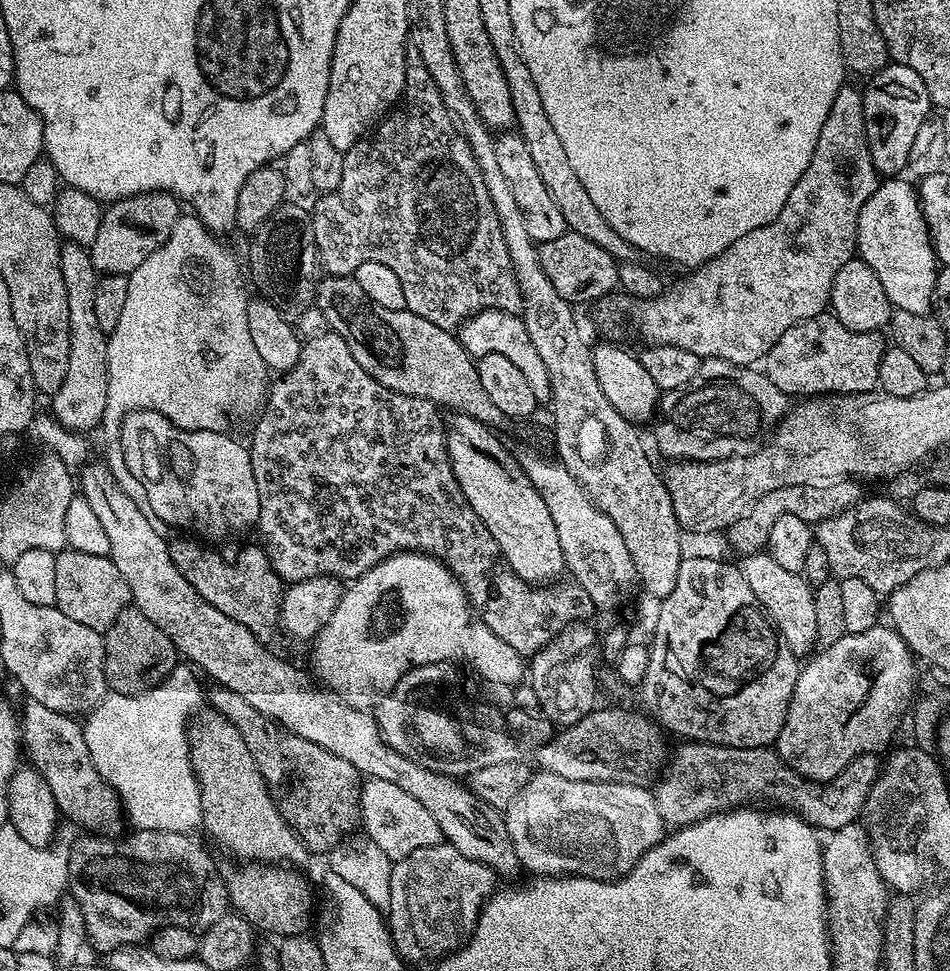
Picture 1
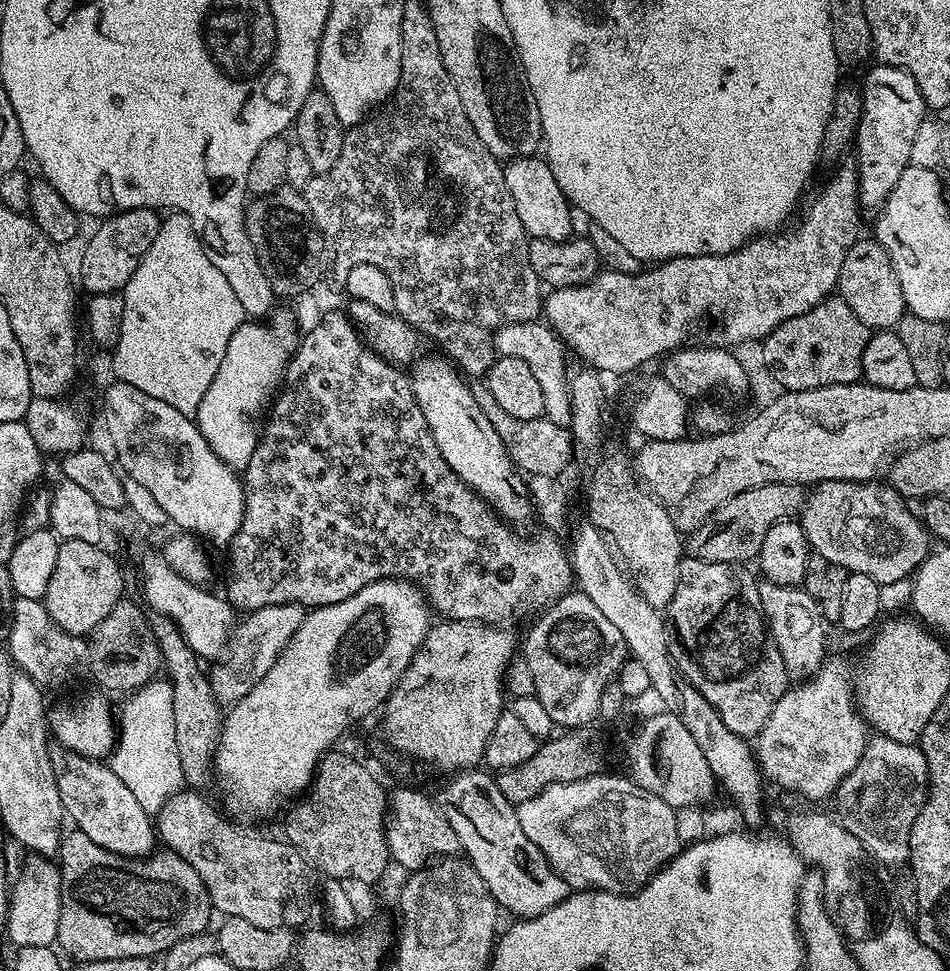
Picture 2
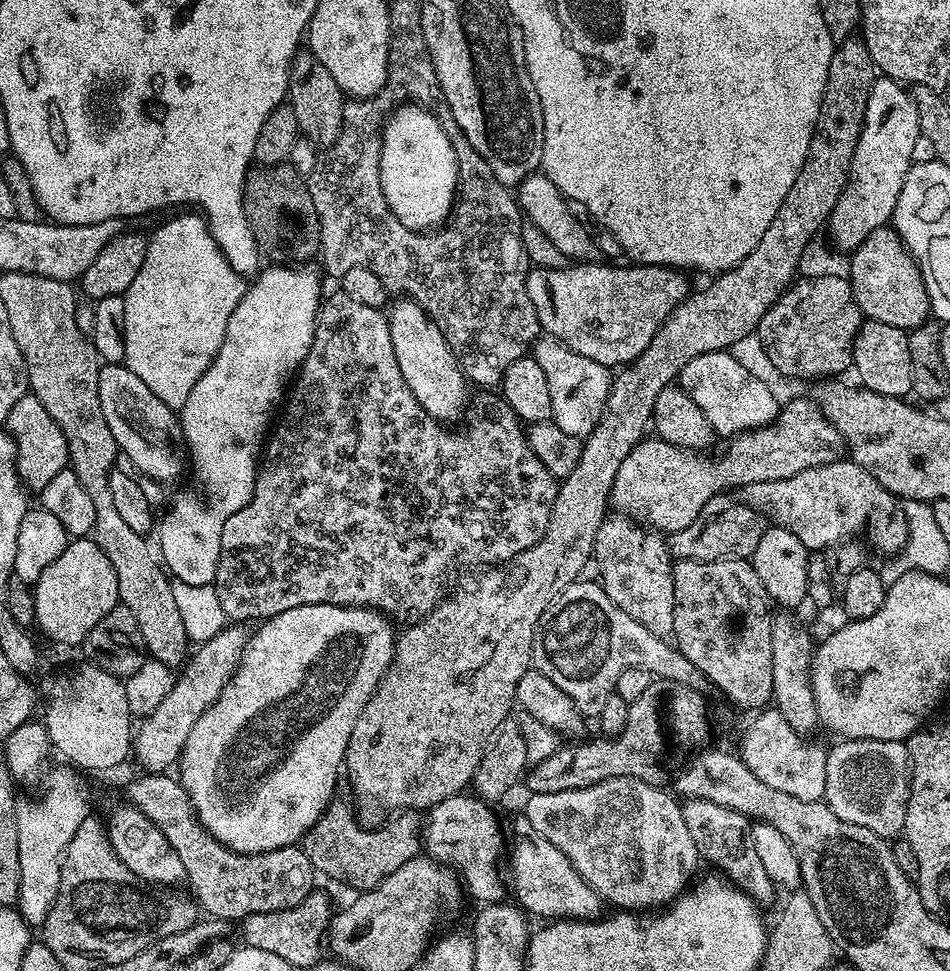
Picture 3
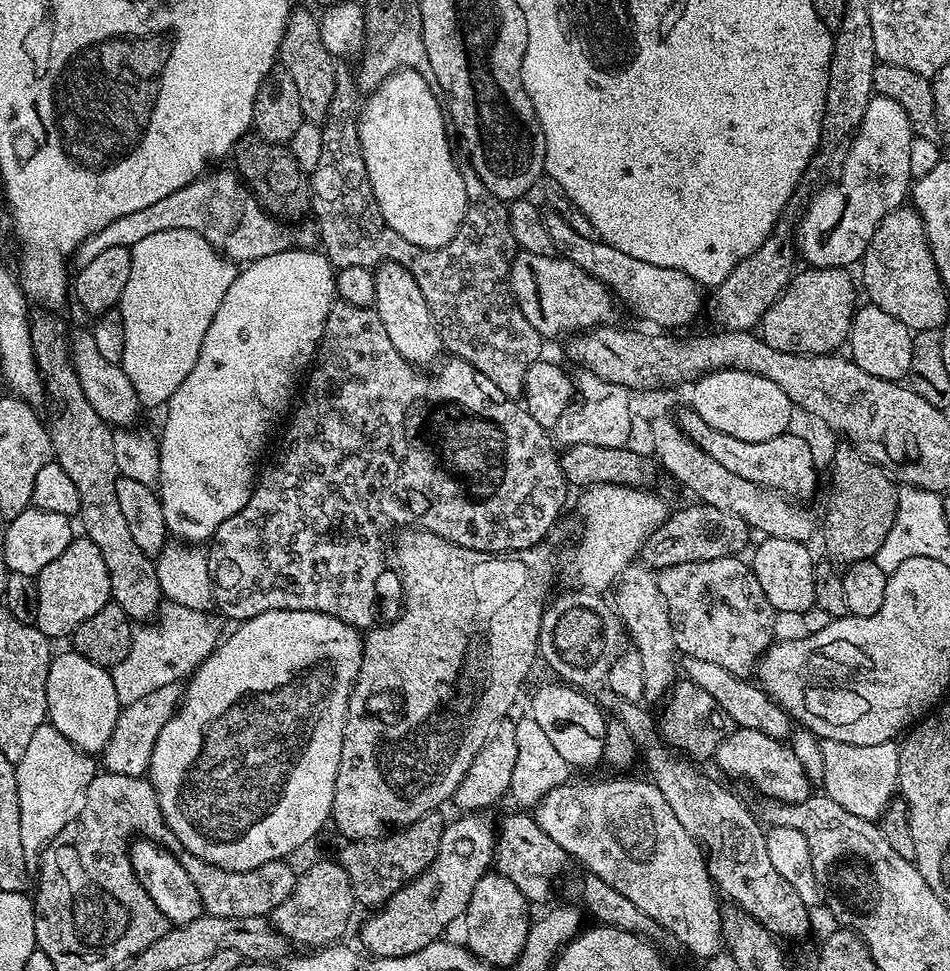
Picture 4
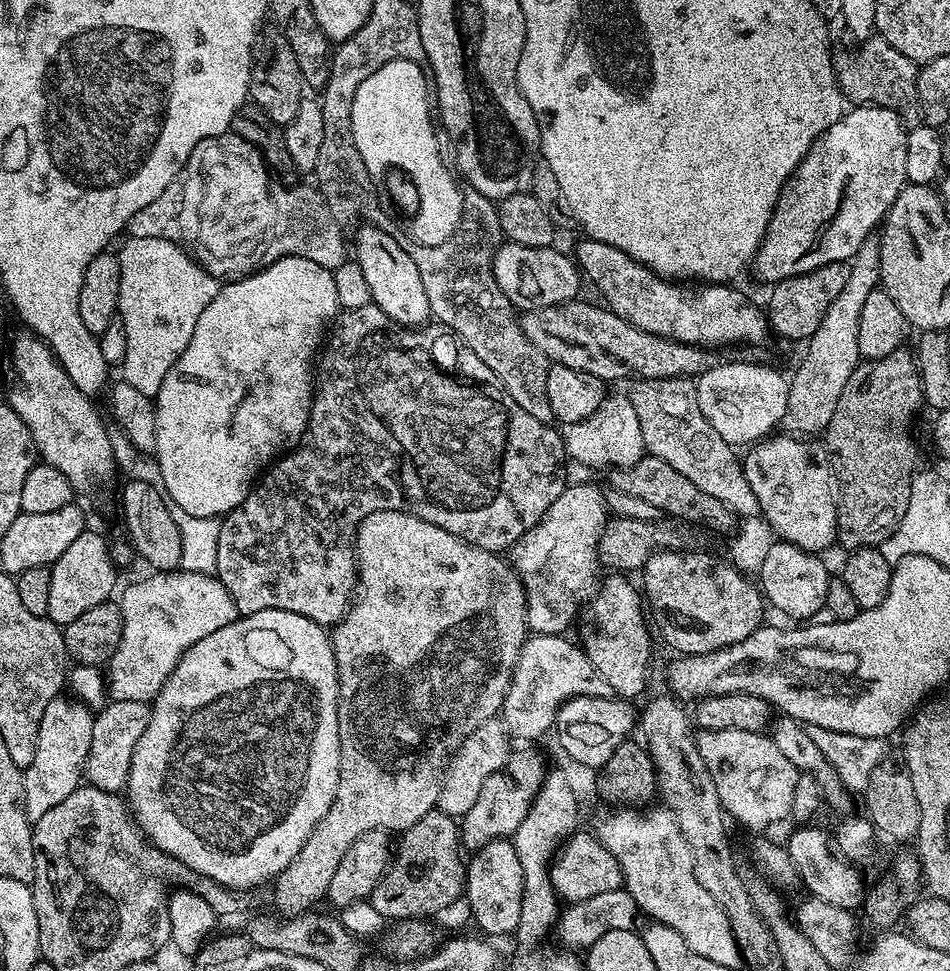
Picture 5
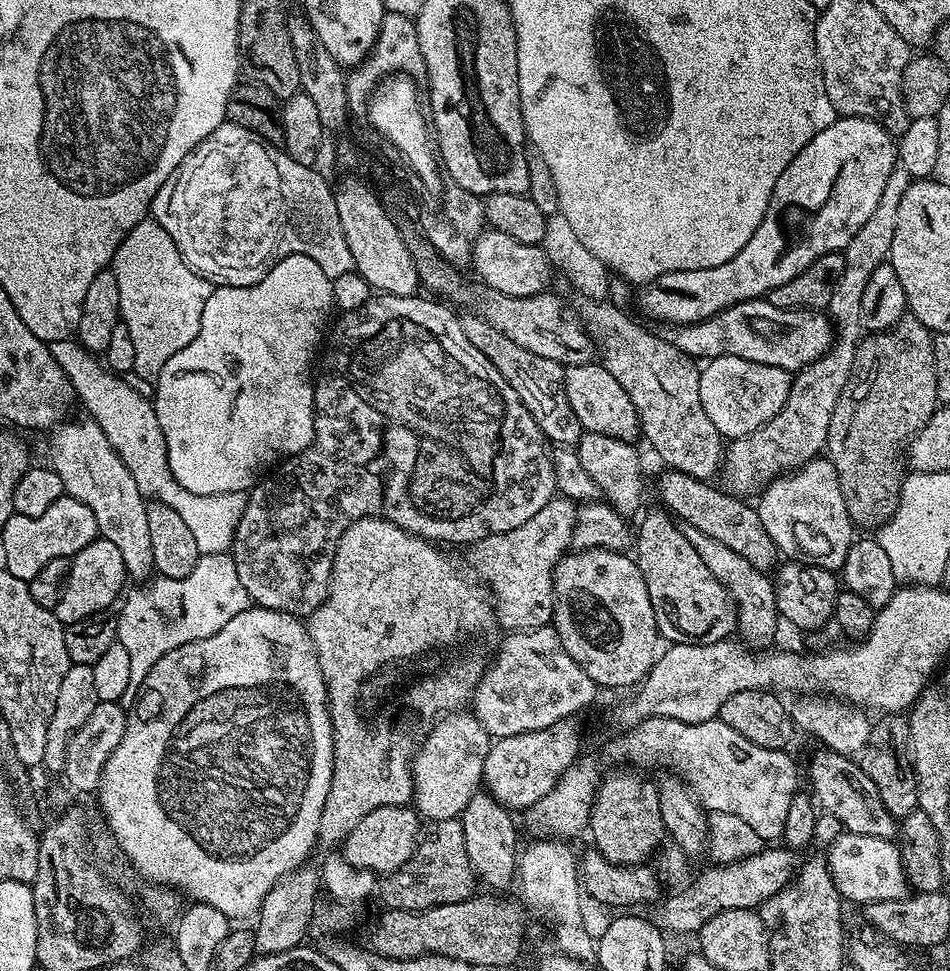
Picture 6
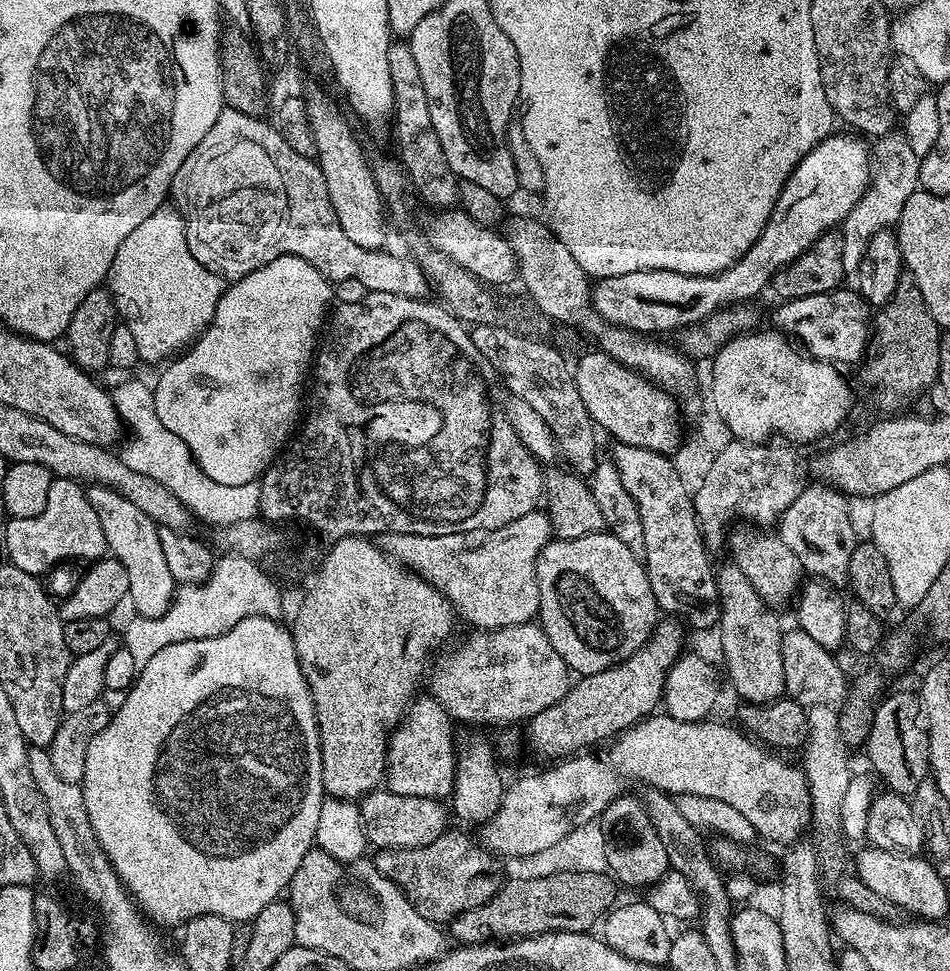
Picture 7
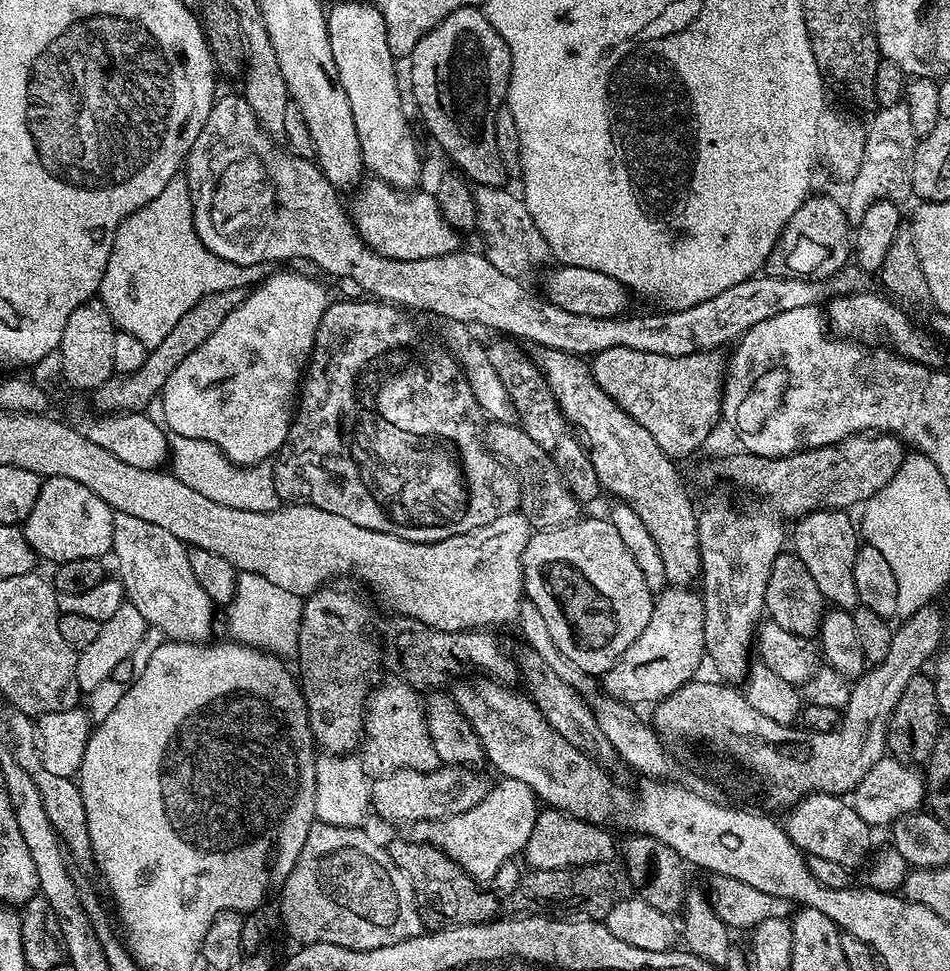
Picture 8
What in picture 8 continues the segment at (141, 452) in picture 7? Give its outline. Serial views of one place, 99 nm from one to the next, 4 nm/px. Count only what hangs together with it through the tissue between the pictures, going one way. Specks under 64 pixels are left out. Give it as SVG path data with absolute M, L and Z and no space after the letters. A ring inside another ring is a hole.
M172 436L170 471L182 482L186 482L186 486L190 486L190 490L198 490L198 494L206 494L206 498L210 498L210 502L222 502L222 506L266 513L275 512L282 504L282 499L275 489L271 463L263 462L248 467L237 466L221 452L218 446L205 440Z

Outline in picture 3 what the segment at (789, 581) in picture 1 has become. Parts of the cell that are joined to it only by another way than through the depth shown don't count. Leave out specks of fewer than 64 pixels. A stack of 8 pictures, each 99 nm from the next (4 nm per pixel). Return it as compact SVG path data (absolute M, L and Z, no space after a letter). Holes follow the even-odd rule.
M780 610L772 618L772 633L770 634L772 669L774 670L772 702L796 733L808 736L819 725L817 708L814 706L812 673L810 671L814 639L812 640L811 634L792 616L795 615Z

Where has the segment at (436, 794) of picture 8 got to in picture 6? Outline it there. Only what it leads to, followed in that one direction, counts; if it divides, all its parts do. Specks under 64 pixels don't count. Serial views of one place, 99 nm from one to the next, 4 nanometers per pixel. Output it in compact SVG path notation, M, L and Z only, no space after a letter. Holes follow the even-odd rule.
M382 806L366 814L342 845L342 856L355 868L382 876L396 872L412 857L422 836L422 820L411 807Z

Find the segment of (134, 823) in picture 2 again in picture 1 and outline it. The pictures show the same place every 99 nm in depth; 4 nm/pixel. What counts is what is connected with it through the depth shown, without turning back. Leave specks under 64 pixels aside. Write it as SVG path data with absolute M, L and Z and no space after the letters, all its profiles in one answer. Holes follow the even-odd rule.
M25 699L24 709L21 707L18 712L18 729L20 732L20 743L23 755L28 756L27 763L36 771L45 784L50 788L54 796L54 802L59 808L59 813L69 816L76 823L81 824L84 830L91 830L100 834L104 828L112 828L119 820L122 820L122 805L120 797L107 782L98 774L94 762L90 758L90 749L86 747L86 738L81 721L74 716L68 716L65 712L50 710L50 706L42 706L42 702L34 702Z

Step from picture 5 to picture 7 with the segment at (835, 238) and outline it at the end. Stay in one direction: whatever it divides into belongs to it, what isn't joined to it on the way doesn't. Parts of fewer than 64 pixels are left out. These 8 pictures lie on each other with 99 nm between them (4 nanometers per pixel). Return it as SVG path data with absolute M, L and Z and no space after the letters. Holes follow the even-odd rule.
M848 135L852 136L827 136L802 158L802 162L798 162L778 194L762 234L754 246L738 258L738 262L709 276L691 276L670 270L638 270L630 274L601 276L590 288L590 303L594 310L619 328L660 334L656 332L675 333L688 328L720 308L755 301L755 296L763 288L767 289L783 268L810 250L818 237L843 224L846 214L854 210L858 198L862 198L868 189L868 180L872 176L872 153L859 135Z

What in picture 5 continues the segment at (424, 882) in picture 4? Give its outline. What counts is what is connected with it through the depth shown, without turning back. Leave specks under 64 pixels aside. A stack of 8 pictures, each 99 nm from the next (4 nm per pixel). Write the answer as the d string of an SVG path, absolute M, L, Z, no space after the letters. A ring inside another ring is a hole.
M524 752L521 756L513 755L509 759L506 770L490 774L486 782L482 782L482 791L474 806L459 821L460 839L472 850L489 844L492 840L508 838L518 830L519 824L527 816L532 802L543 783L546 775L546 765L532 752Z

